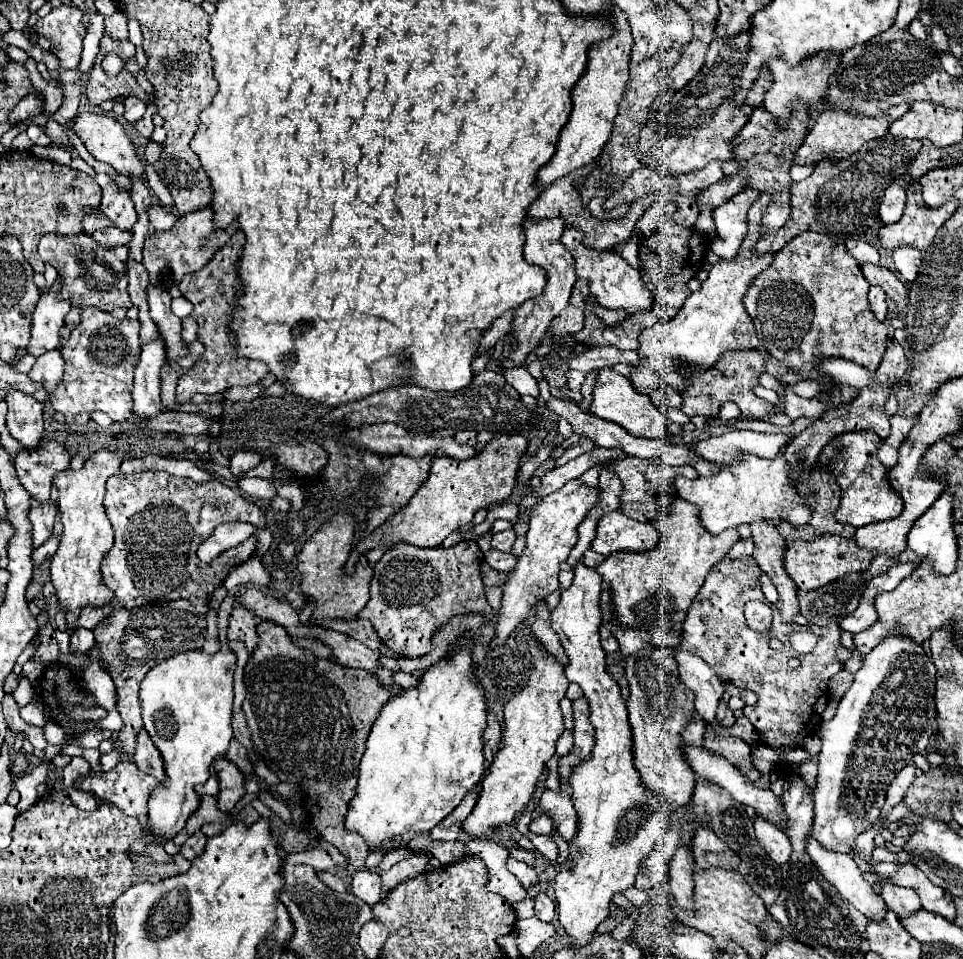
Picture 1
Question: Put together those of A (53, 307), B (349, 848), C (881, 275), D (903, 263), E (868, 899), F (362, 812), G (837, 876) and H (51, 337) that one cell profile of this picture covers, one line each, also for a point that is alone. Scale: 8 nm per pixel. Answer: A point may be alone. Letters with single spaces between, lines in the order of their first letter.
A H
B
C
D
E G
F

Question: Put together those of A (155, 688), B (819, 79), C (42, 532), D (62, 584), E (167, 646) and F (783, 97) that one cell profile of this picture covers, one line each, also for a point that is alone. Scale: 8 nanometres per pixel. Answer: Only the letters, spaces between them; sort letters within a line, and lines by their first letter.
A
B F
C
D
E

